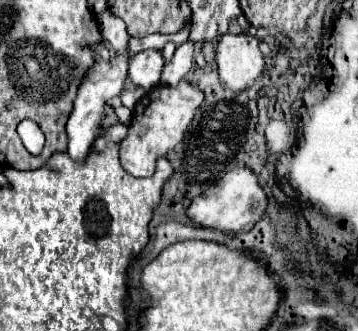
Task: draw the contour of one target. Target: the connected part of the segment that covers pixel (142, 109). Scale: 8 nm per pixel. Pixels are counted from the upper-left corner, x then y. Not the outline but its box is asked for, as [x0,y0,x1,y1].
[120,80,204,178]

